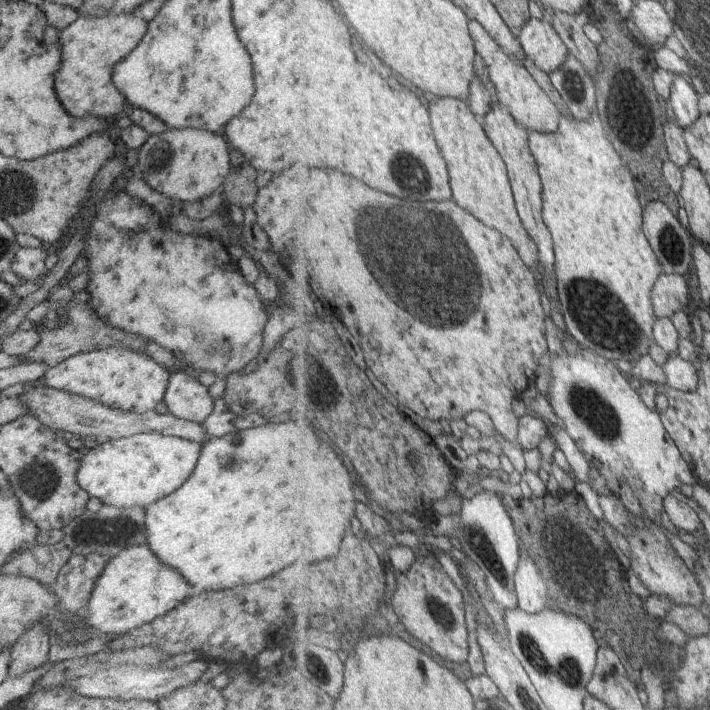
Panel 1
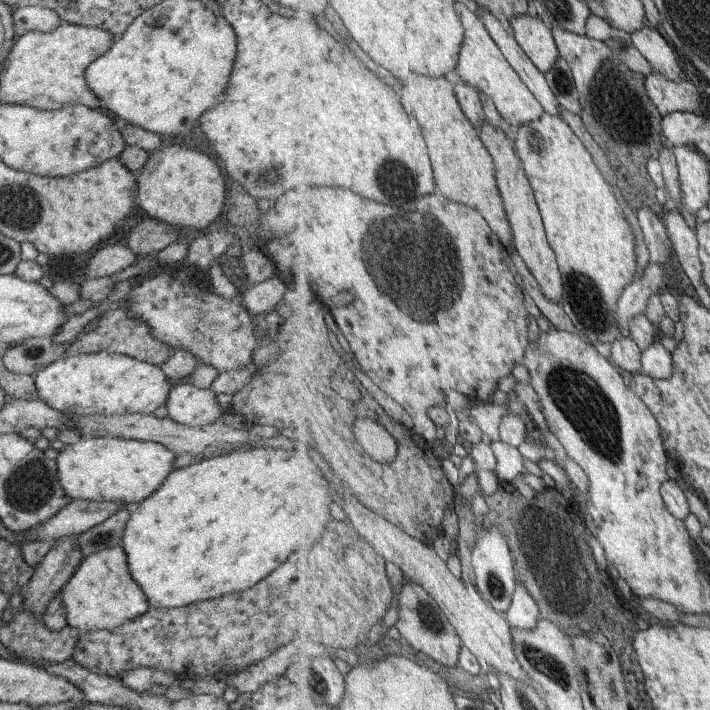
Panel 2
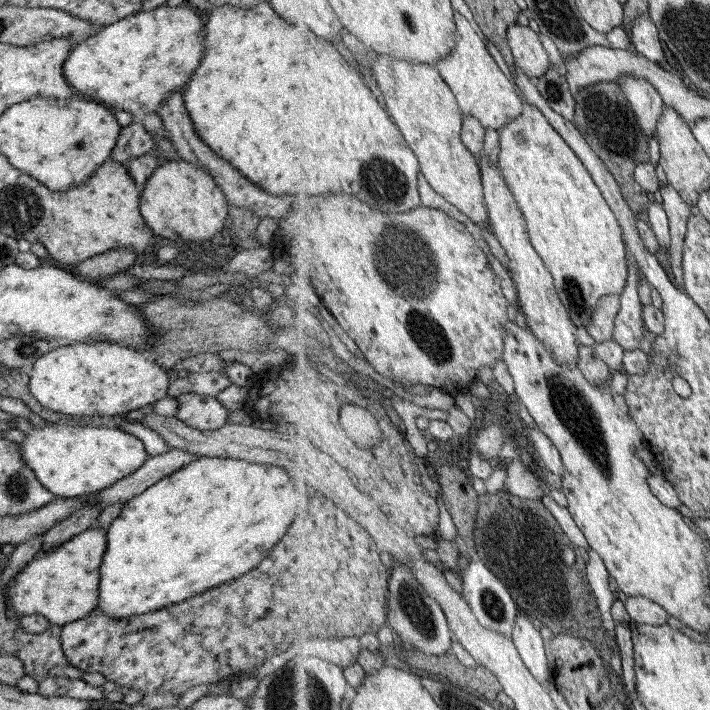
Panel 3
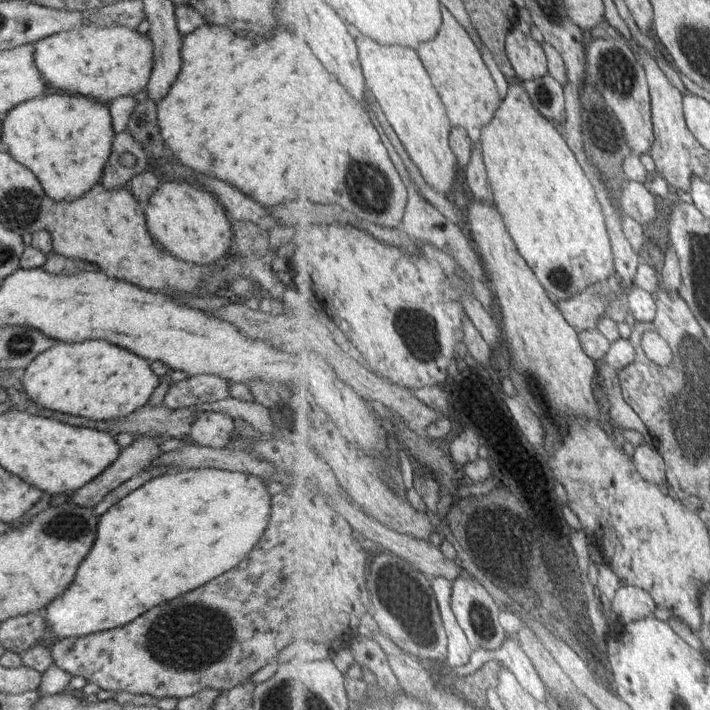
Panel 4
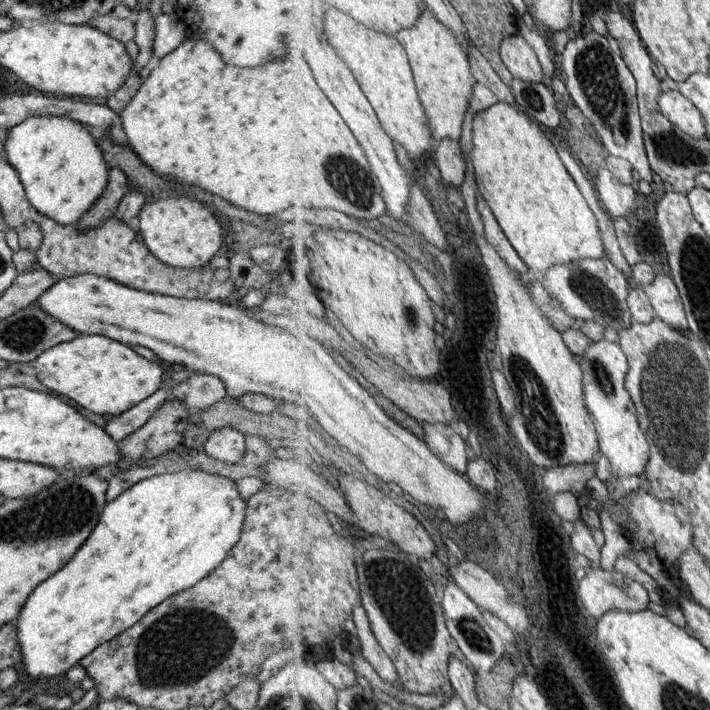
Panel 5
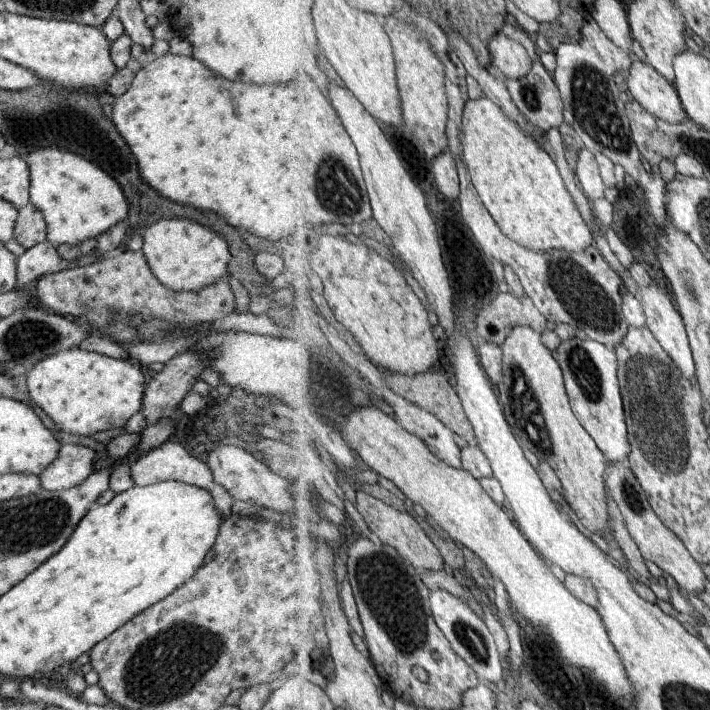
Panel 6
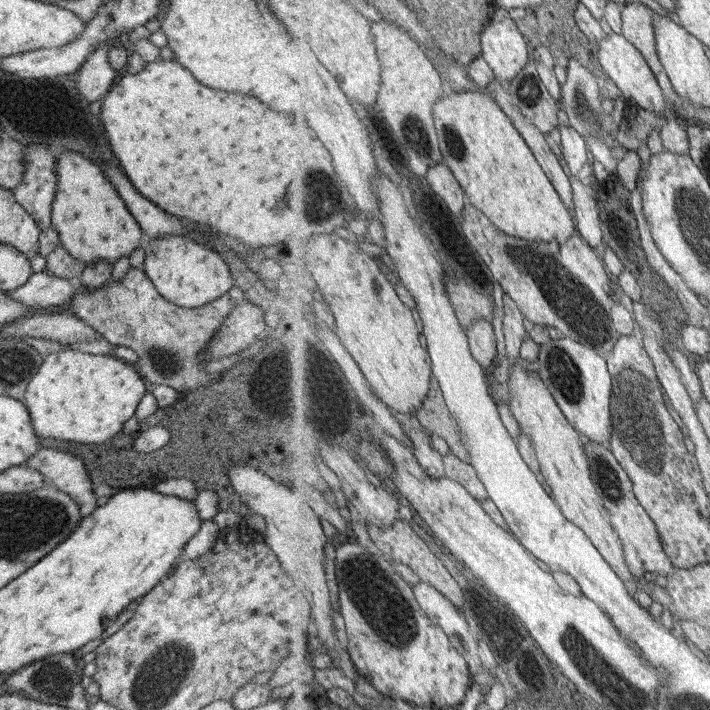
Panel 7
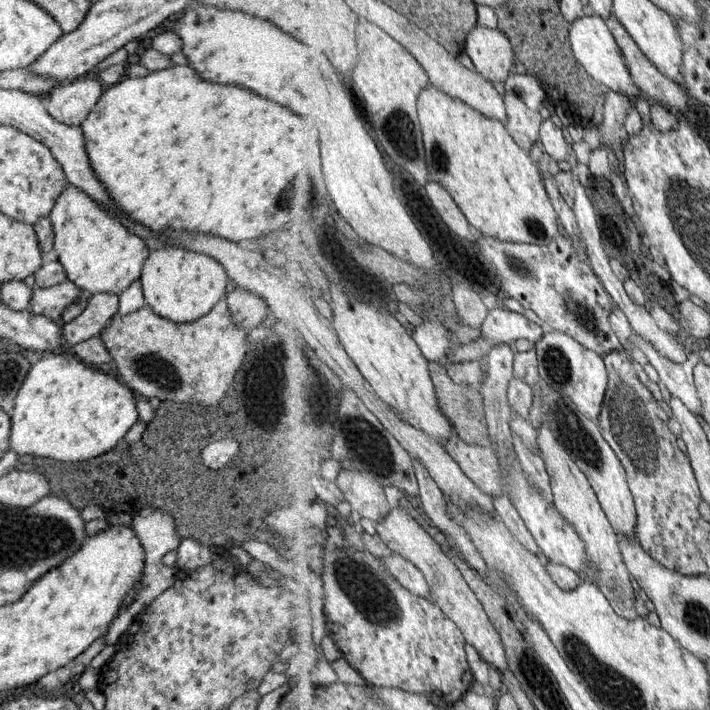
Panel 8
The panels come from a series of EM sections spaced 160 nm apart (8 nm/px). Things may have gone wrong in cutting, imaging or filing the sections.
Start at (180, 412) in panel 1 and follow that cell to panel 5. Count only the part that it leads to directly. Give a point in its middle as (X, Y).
(227, 445)

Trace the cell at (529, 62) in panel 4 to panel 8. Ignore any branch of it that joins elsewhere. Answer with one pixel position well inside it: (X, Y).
(492, 55)

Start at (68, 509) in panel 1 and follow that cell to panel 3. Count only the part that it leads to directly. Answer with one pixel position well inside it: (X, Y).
(5, 485)

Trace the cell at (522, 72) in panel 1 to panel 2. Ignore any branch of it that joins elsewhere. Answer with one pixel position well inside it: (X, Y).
(482, 64)

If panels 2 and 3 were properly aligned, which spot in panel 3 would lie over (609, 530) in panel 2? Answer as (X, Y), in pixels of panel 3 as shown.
(610, 536)

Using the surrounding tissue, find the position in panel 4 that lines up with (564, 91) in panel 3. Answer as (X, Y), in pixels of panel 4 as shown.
(568, 90)

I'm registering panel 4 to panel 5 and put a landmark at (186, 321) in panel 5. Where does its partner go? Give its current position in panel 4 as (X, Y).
(187, 329)

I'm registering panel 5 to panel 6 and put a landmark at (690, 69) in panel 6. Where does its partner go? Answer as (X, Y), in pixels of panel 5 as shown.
(691, 72)

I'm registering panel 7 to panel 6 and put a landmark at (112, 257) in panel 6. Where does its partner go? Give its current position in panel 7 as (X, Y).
(117, 252)

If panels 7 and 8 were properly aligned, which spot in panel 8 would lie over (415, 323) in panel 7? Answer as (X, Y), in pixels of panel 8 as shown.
(412, 321)

